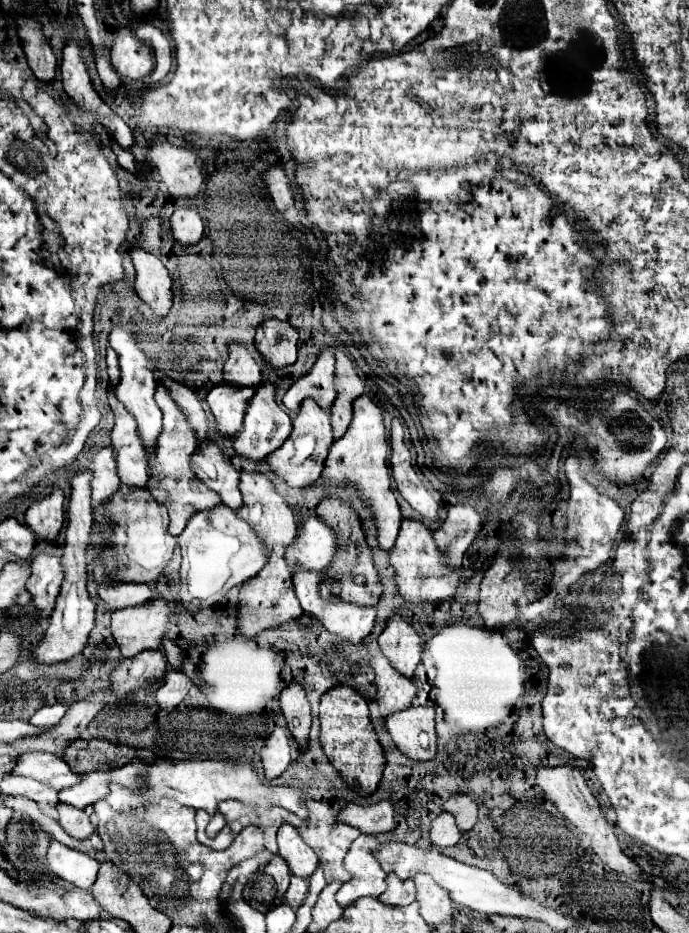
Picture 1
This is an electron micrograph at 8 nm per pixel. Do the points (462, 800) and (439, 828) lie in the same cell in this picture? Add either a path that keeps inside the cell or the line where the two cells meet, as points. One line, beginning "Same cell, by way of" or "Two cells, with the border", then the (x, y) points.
Two cells, with the border (442, 811), (451, 813), (455, 817), (456, 825), (458, 826), (458, 829), (461, 831), (461, 834)

